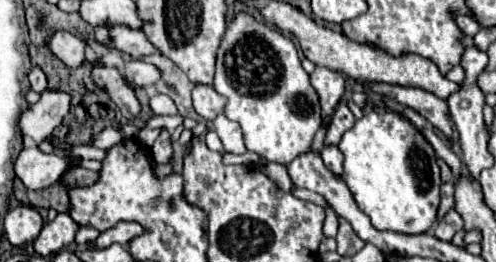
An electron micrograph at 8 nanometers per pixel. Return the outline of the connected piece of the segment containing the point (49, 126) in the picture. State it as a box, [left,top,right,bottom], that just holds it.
[20,89,72,143]

